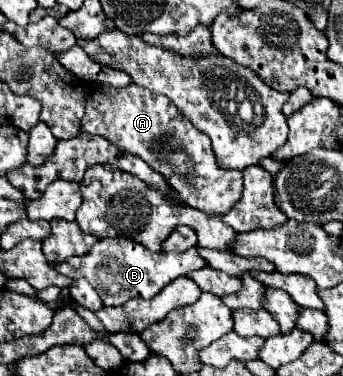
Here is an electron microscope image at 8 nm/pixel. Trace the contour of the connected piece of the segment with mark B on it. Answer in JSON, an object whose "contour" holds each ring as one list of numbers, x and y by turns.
{"contour":[[117,237,117,241,105,241,101,239,95,243,91,253,85,257,69,257,69,261,63,261,61,265,55,265,55,269,67,277,85,277,99,293,105,307,117,307,129,301,131,297,151,299,155,297,169,281,189,275,195,269,203,269,207,261,199,255,197,247,187,249,185,253,151,253,143,245,137,245,135,241,125,241]]}

